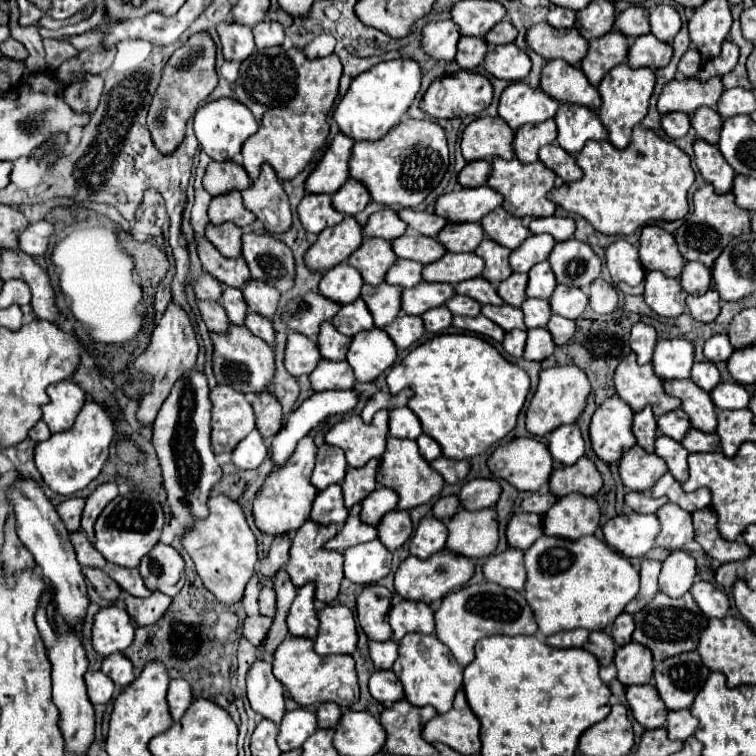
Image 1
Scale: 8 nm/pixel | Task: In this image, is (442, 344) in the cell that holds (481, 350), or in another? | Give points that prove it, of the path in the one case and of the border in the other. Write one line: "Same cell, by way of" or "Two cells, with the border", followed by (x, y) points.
Same cell, by way of (471, 353), (461, 349)

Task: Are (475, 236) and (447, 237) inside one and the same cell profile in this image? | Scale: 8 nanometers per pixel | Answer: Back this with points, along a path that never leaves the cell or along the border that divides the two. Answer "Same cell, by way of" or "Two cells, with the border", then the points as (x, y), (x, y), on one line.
Same cell, by way of (465, 233)

